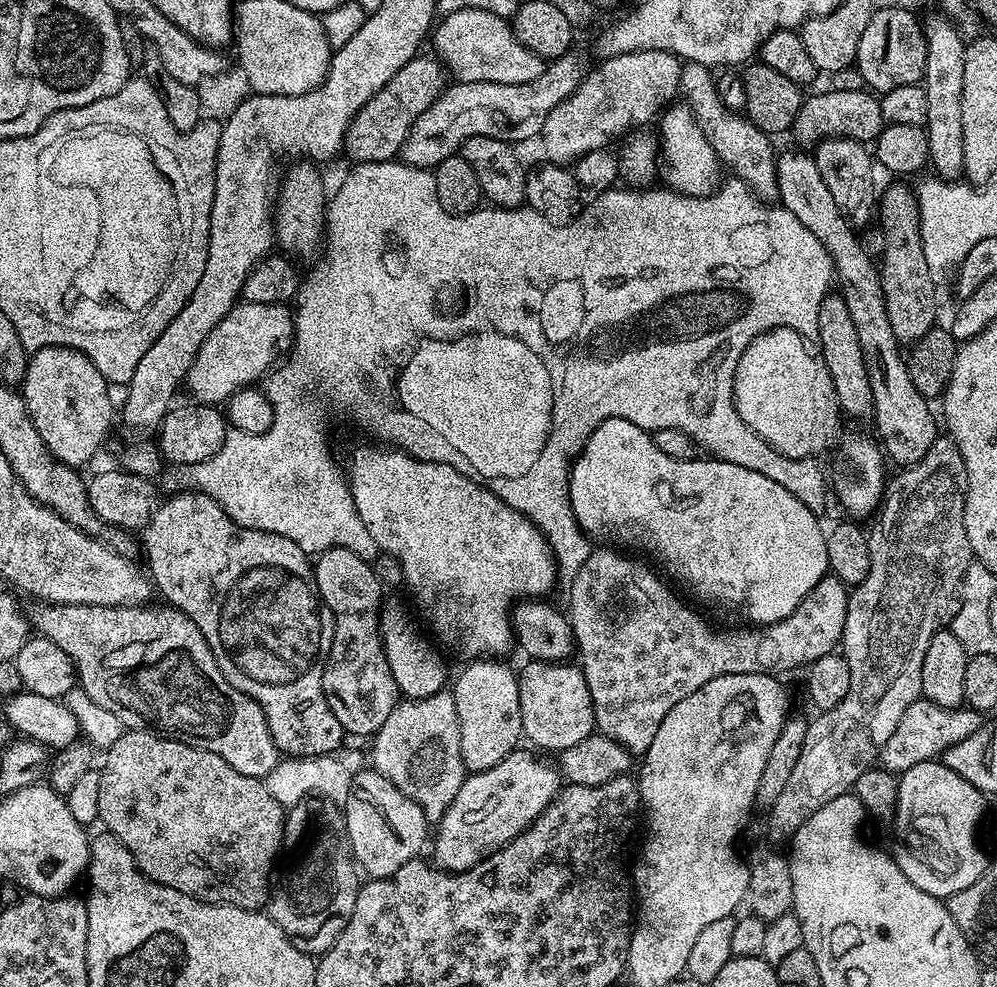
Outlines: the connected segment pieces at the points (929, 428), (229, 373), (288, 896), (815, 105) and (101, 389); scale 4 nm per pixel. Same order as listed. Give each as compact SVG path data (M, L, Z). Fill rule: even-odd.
M781 151L776 158L776 194L779 203L786 210L790 210L790 214L794 214L794 218L798 218L798 222L802 222L802 226L806 226L806 230L810 230L810 234L814 234L814 238L818 238L818 242L822 242L822 246L826 246L830 258L835 263L839 293L844 297L846 310L850 310L854 330L858 330L858 340L862 342L862 358L866 362L866 374L870 378L870 392L874 394L872 416L874 421L876 420L877 433L875 432L875 435L878 437L887 459L891 463L893 460L894 463L900 464L896 466L917 464L926 454L926 450L930 450L930 446L936 441L938 435L937 413L935 416L932 413L933 405L930 401L922 394L918 394L918 386L914 386L914 378L910 378L909 361L906 359L905 353L904 356L900 353L903 352L902 346L898 342L898 338L894 338L894 329L890 327L890 318L886 318L886 302L877 261L875 259L872 261L864 253L859 238L852 233L853 225L842 214L842 210L838 210L838 202L834 202L829 188L826 187L826 181L823 180L816 165L815 155L808 153L807 156L804 153L807 151L796 151L800 152Z
M237 302L226 318L210 330L210 338L202 342L202 350L198 350L190 366L186 388L192 391L191 399L197 404L220 406L241 388L255 385L261 378L267 377L268 367L279 358L280 352L287 348L289 351L294 344L294 312L288 307L287 303Z
M323 798L299 800L291 805L284 822L284 844L283 859L274 872L266 911L298 950L319 958L334 946L338 934L350 922L362 883L344 829L341 805Z
M826 90L818 93L817 96L809 95L805 99L803 106L796 111L796 118L792 121L790 132L791 135L796 135L796 140L800 143L797 145L815 146L830 136L847 136L849 140L872 142L880 135L884 126L882 106L871 91Z
M54 345L39 348L32 354L35 359L24 371L22 381L22 395L30 410L30 418L34 418L42 442L46 442L50 454L54 454L58 462L77 470L83 469L83 464L90 463L92 455L103 446L104 438L112 428L112 396L108 393L108 380L100 373L101 365L97 361L76 349Z

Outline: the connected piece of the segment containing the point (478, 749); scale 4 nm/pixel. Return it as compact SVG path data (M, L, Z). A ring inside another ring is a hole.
M481 658L465 663L460 677L450 684L460 723L460 757L469 773L498 766L502 758L517 751L516 743L521 743L524 734L518 672L504 662L500 658Z

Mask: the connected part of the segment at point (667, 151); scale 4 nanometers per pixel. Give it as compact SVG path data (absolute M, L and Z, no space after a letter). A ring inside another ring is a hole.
M676 102L665 107L659 122L658 160L662 165L662 180L663 176L665 180L663 183L682 196L707 196L708 193L715 192L722 180L722 165L716 157L714 146L710 146L687 103Z

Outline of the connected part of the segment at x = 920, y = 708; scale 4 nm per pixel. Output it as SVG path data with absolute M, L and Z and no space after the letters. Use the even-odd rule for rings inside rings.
M923 698L915 700L898 722L894 734L879 748L879 763L889 772L899 774L910 770L910 766L918 766L918 762L943 757L947 748L953 748L958 742L962 742L962 738L970 738L970 734L978 730L980 723L981 713L967 706L943 708Z

